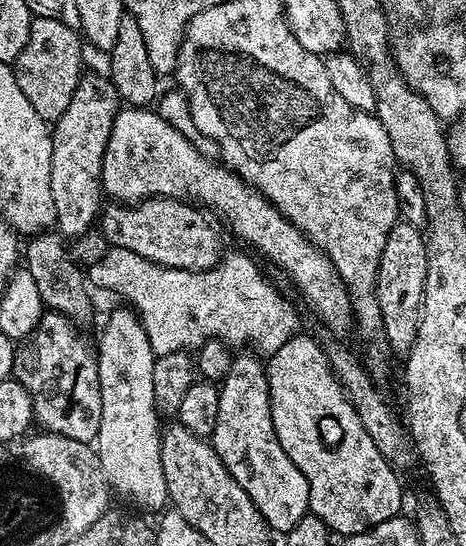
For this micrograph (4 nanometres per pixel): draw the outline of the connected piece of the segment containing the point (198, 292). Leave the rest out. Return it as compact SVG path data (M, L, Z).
M108 247L107 253L97 262L86 265L85 276L96 289L99 287L107 292L116 292L128 300L124 301L134 309L145 326L149 346L156 356L198 350L206 340L224 340L229 346L248 340L256 348L252 348L256 353L270 354L281 350L289 338L301 332L294 306L259 273L258 266L243 252L231 252L228 256L226 253L215 267L206 268L203 272L191 272L154 264L141 254L124 248Z

